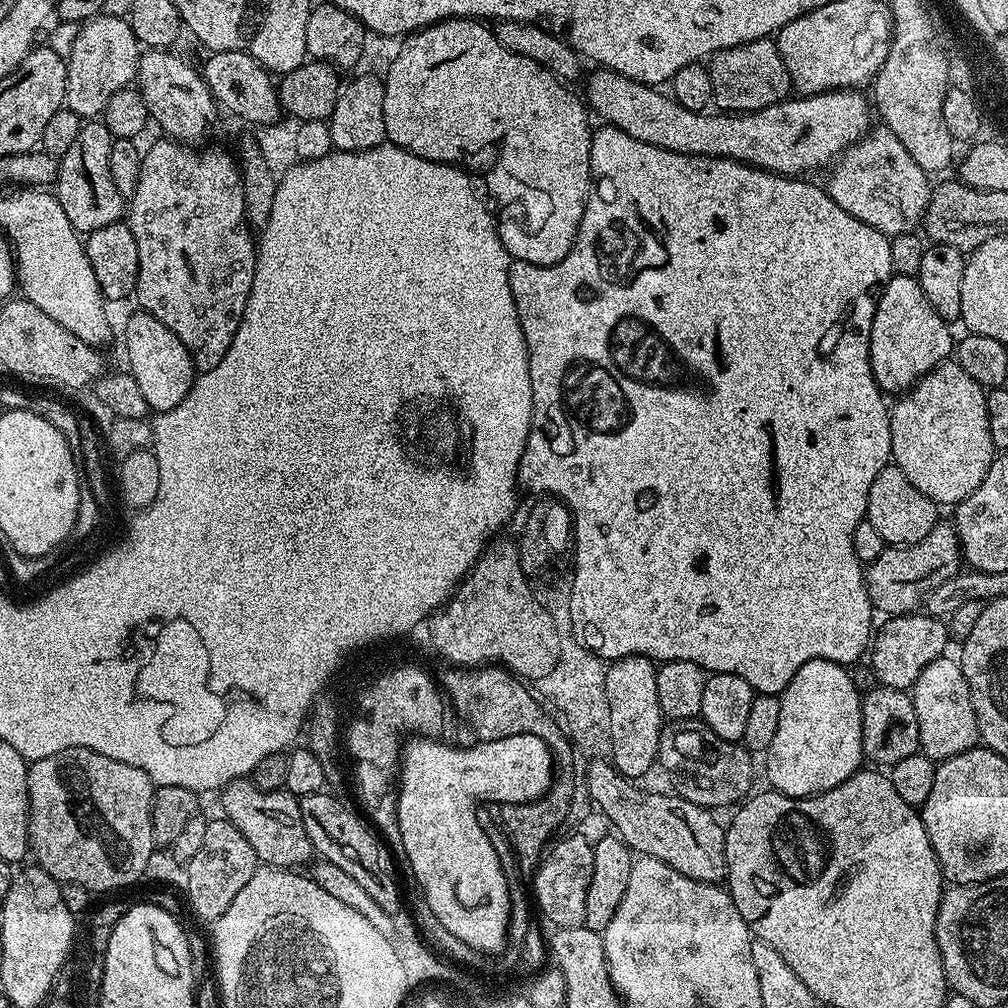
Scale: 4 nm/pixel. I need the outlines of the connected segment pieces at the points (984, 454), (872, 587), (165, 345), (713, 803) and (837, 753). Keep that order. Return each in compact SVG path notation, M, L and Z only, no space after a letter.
M945 362L939 364L932 372L913 384L911 389L899 397L897 404L893 403L890 408L890 434L892 435L892 460L895 467L902 470L902 474L906 474L906 478L910 478L910 482L914 482L914 486L918 486L918 490L922 490L922 494L926 494L926 498L930 498L937 506L955 506L961 504L966 498L970 498L970 494L974 494L974 490L978 490L978 486L982 486L982 478L986 478L986 470L990 470L994 459L994 449L992 447L992 439L990 438L990 422L986 418L986 392L981 388L978 382L974 382L974 378L970 378L970 374L966 374L966 370L962 370L962 366L955 362Z
M938 522L922 542L885 547L873 564L867 565L864 585L877 613L885 612L883 615L888 618L906 616L915 613L934 589L961 568L960 539L956 529L951 523Z
M136 310L124 328L124 344L128 347L127 371L142 390L149 409L156 414L174 410L174 406L178 406L178 402L186 398L192 388L192 381L198 375L192 356L186 346L182 346L178 334L162 326L162 322L158 322L158 318L154 318L149 312Z
M699 718L673 720L661 727L659 767L664 767L672 775L672 784L676 787L673 788L675 795L694 802L703 808L717 810L716 808L724 808L727 804L732 804L731 806L739 805L753 791L752 760L754 760L753 753L749 752L743 743L718 738L718 734L714 734L714 730L710 730Z
M811 660L806 662L790 678L784 691L780 693L778 710L778 730L774 733L774 742L770 742L768 759L768 780L775 791L784 796L816 796L819 792L830 790L855 772L861 771L866 757L862 746L862 692L856 689L847 667L829 660Z

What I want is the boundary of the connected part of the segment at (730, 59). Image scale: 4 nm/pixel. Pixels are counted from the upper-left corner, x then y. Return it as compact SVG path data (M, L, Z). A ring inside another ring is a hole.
M772 38L751 40L733 48L718 50L707 61L706 67L715 107L728 114L760 112L780 103L793 91L786 62L782 62L782 54Z

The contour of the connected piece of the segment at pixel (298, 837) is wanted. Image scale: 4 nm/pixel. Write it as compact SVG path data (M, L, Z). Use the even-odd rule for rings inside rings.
M251 779L235 780L219 793L223 815L254 846L254 854L261 865L273 868L299 869L308 859L313 859L314 849L302 826L302 810L297 797L287 790L264 792Z

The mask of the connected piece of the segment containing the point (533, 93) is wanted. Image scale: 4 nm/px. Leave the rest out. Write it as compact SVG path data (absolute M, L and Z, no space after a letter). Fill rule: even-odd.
M475 18L440 20L411 33L401 44L404 45L397 50L388 76L383 77L385 137L427 160L453 164L453 157L459 155L464 140L468 140L464 124L456 124L456 120L468 120L476 112L496 112L496 132L507 142L516 142L512 148L518 148L520 142L520 166L528 170L528 174L520 174L523 180L564 202L560 206L564 208L562 218L556 218L556 224L546 226L546 230L534 230L530 238L526 238L526 230L514 233L520 228L503 228L500 237L508 255L537 266L566 258L576 241L584 204L592 191L590 146L594 128L588 125L590 112L585 101L538 62L506 50L495 31Z

